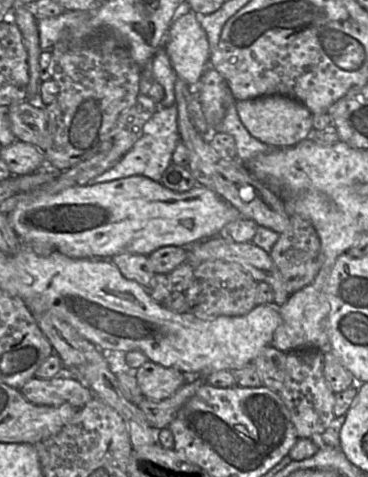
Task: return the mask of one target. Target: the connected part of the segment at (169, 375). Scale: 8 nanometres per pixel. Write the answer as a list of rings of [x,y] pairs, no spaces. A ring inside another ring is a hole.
[[[150,360],[134,372],[143,397],[152,401],[171,397],[186,383],[185,375],[180,370],[164,367]]]

